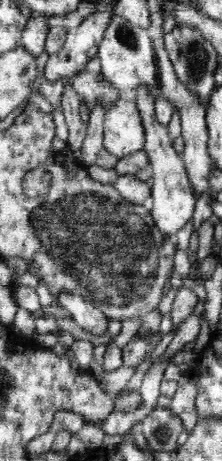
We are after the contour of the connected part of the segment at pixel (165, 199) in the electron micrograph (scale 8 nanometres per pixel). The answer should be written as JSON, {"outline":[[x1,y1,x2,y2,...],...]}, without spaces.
{"outline":[[140,87,136,92,136,106,139,108,145,132,144,151,148,155,149,164,153,170,150,178,151,195,153,206,152,218,155,220,156,228,164,235,175,238,176,232,180,230,190,218,193,218,195,202,197,201,192,190,192,184,187,175,187,169,181,155,176,153,174,145,168,137,168,126,160,124,154,115,154,98,149,94,148,87]]}

